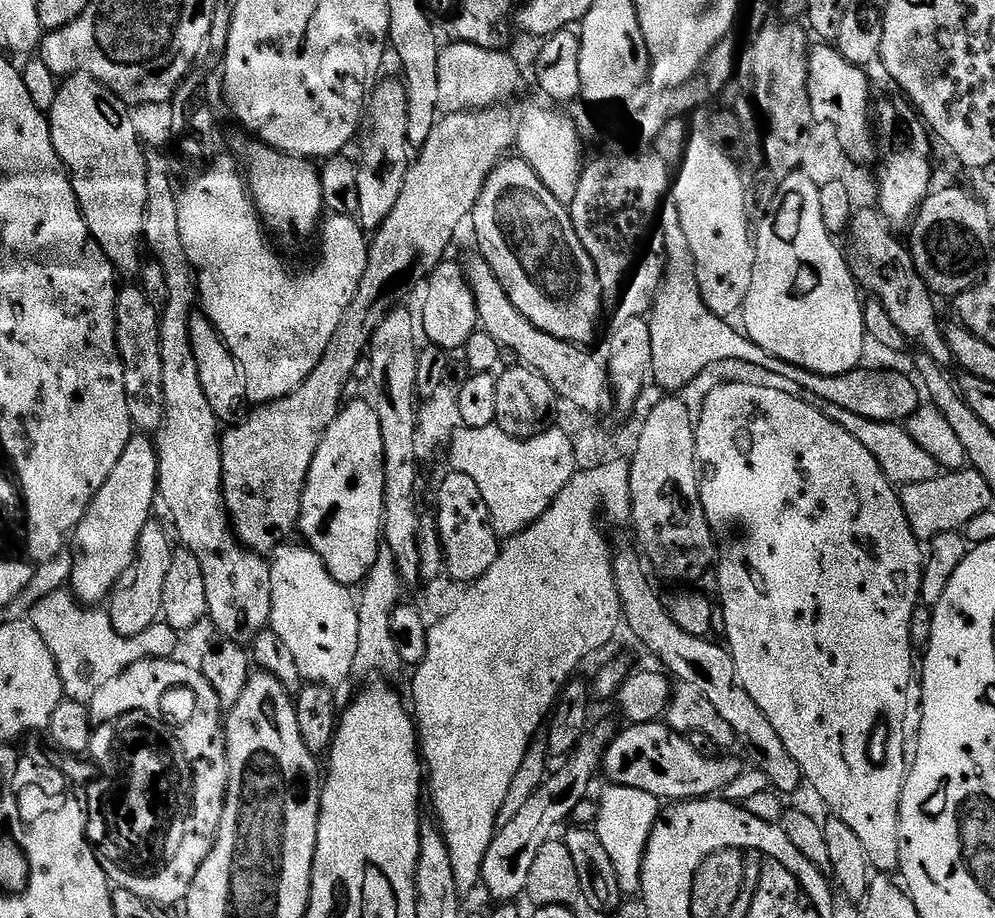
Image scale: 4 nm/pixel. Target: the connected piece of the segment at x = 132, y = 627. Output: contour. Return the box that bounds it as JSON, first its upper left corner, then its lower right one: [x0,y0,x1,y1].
[106,522,173,636]

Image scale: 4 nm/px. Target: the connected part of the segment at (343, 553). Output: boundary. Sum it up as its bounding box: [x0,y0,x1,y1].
[298,398,384,586]

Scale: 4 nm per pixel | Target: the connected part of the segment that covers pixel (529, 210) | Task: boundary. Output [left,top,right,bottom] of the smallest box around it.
[470,158,605,346]

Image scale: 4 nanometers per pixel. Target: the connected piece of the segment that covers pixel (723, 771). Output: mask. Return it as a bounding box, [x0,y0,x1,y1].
[602,721,742,802]

